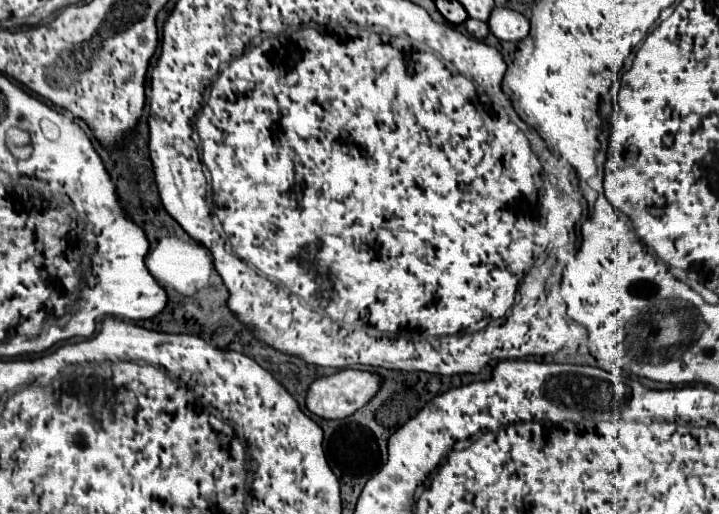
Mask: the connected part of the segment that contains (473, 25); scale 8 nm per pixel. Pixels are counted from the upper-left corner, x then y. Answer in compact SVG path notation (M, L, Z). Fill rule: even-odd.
M468 18L464 24L466 24L466 30L468 30L474 38L478 38L478 40L484 40L484 38L488 36L488 32L490 32L488 24L482 22L482 20L472 20L472 18Z

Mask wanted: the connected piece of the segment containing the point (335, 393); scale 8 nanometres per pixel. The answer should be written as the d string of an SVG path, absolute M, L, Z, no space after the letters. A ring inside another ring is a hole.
M340 370L332 376L324 376L312 382L312 386L308 388L306 394L306 406L312 414L322 416L322 418L330 418L330 420L340 420L340 418L348 418L352 416L356 410L364 408L374 396L376 392L380 392L382 388L382 380L380 374L376 372L368 372L368 370Z

